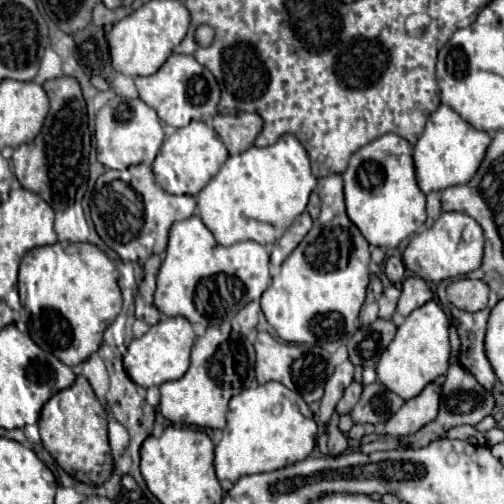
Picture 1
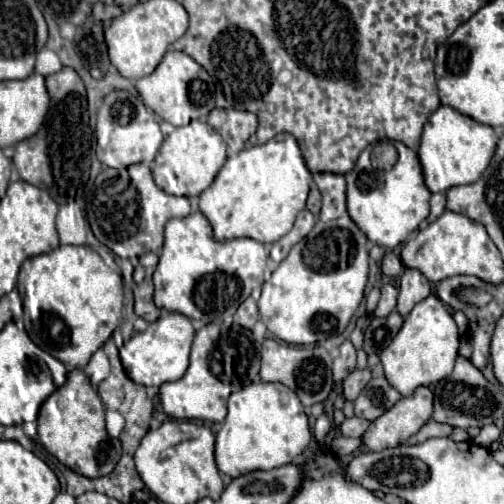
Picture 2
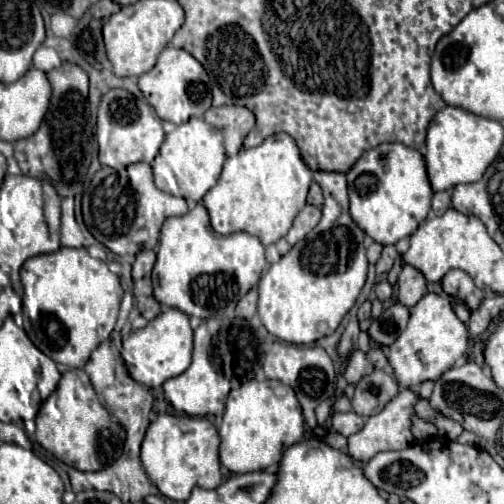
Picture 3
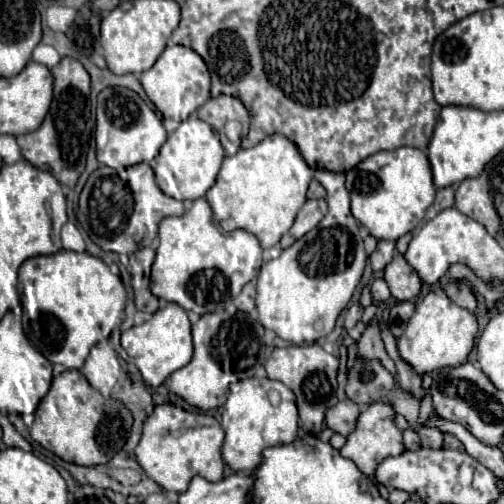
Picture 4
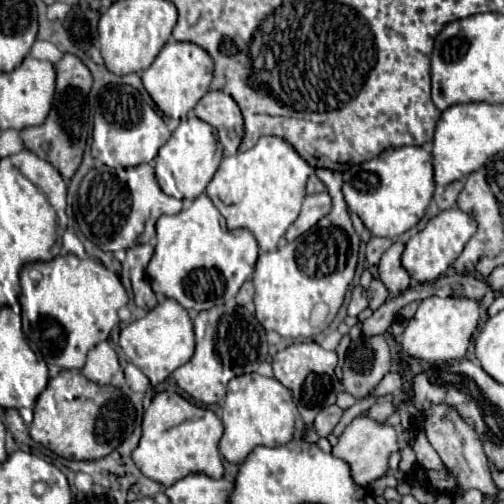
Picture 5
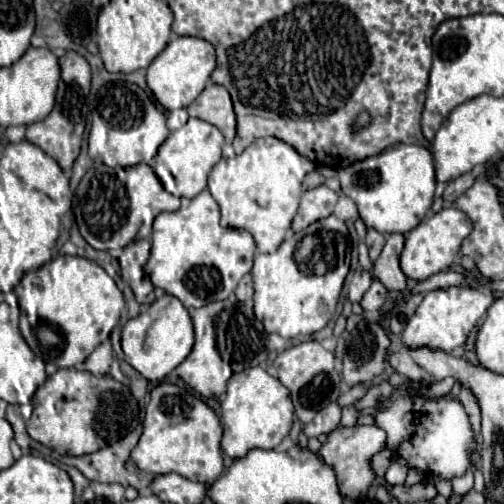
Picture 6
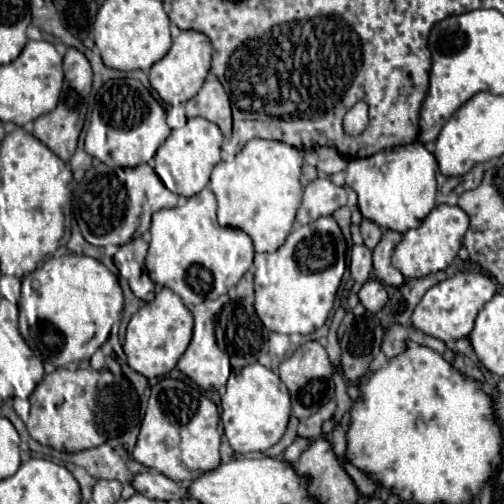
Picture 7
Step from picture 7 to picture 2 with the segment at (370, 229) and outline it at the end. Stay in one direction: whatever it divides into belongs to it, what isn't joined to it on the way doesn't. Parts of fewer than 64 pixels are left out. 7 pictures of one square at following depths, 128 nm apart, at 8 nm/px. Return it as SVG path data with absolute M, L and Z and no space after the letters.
M386 252L384 258L382 258L380 268L390 278L396 278L396 276L400 276L404 272L404 264L402 264L402 260L400 260L400 256L396 252Z

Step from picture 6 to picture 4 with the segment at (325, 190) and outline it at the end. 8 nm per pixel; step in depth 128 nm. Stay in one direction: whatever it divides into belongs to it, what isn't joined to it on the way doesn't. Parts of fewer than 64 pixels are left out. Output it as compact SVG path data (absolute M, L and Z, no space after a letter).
M306 200L306 204L302 206L302 210L298 212L294 226L282 236L280 244L282 248L288 248L290 244L294 244L298 238L302 238L306 232L310 232L328 212L328 206L324 200Z

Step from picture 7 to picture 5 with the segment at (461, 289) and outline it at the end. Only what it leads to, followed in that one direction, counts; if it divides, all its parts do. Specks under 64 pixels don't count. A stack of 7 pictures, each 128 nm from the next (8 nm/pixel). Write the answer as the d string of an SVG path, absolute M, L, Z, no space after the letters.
M430 296L420 302L414 318L402 334L402 350L424 362L460 360L466 354L470 338L480 320L480 302L472 298L438 298Z

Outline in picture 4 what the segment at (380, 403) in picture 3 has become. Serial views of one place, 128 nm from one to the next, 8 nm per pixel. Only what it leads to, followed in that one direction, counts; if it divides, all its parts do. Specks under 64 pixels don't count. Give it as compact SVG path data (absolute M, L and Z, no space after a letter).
M356 356L348 370L346 396L356 404L372 404L386 398L394 384L394 376L382 366L380 360L366 360Z

